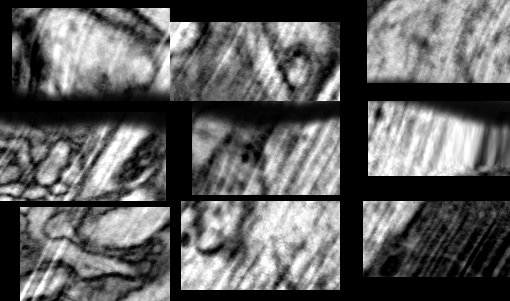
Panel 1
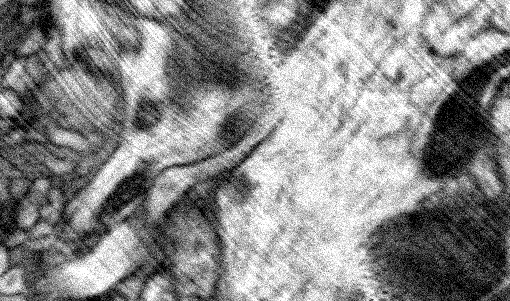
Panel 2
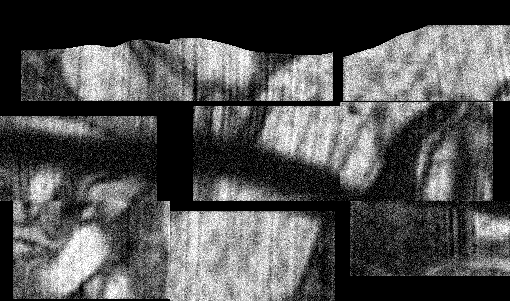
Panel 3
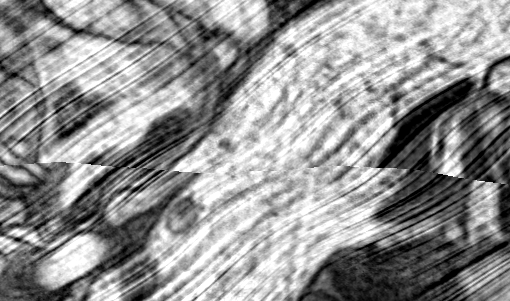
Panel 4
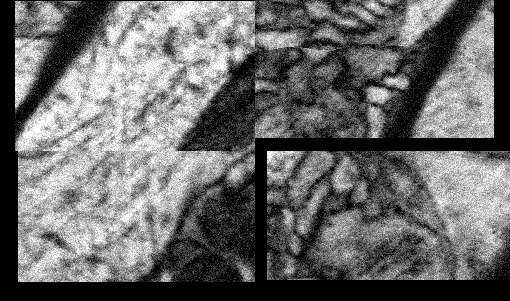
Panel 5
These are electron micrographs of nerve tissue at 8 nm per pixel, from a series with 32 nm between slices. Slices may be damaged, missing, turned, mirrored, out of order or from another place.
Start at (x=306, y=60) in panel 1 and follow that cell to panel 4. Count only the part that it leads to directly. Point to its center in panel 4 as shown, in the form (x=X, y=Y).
(x=222, y=50)

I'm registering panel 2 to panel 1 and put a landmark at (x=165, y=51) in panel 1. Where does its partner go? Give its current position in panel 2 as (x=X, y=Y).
(x=146, y=25)

